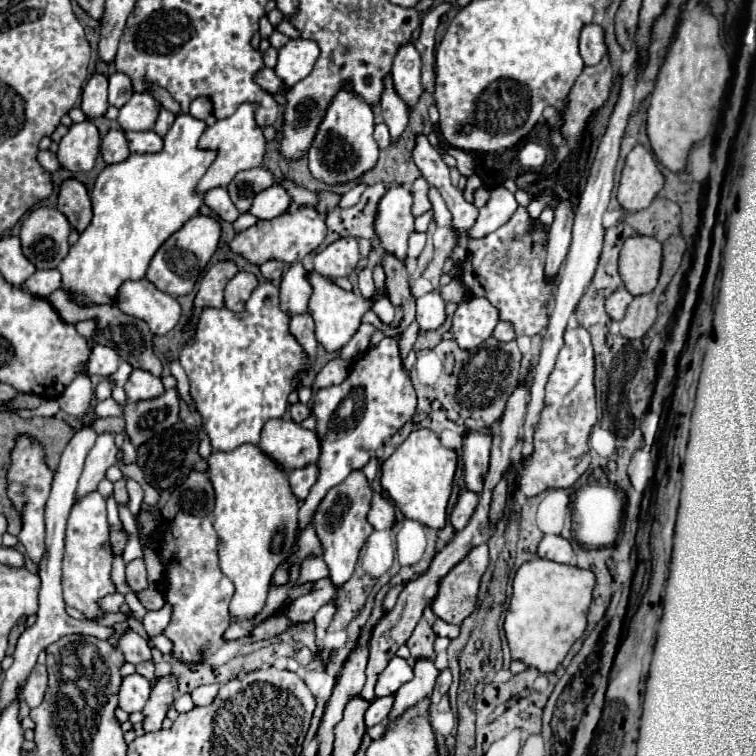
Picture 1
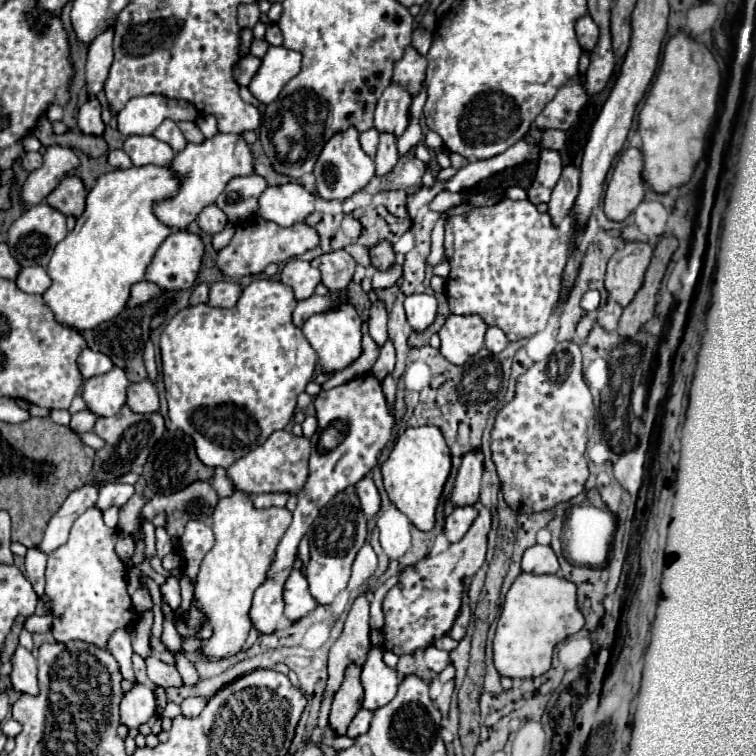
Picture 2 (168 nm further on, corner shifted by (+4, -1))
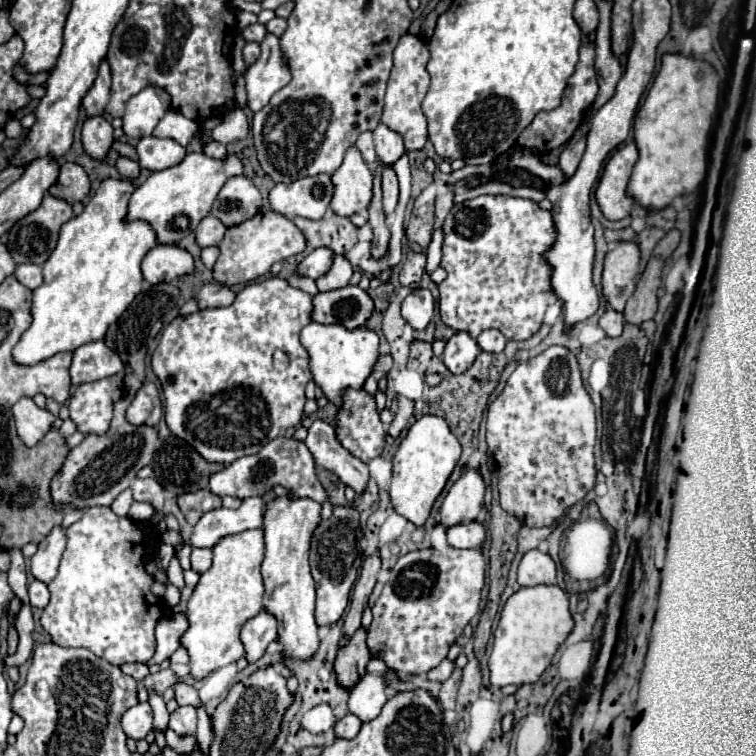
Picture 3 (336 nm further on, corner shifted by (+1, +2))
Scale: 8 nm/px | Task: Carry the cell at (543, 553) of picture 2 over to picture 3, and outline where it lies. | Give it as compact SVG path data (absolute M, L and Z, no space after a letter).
M529 550L517 570L519 586L535 586L535 584L555 584L557 564L553 558L541 550Z

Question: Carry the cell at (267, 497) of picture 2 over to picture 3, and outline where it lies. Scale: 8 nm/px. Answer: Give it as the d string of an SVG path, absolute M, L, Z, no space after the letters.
M261 496L245 498L239 508L217 508L207 512L193 530L191 546L205 546L213 548L215 542L219 542L221 536L261 528L263 524L263 508L265 502Z

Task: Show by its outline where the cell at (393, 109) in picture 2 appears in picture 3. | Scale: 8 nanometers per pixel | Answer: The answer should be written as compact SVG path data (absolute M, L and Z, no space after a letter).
M379 124L375 130L373 130L373 138L375 138L375 148L377 148L377 156L381 162L385 164L393 164L403 152L405 152L405 146L403 146L403 138L399 132L387 128L385 124Z

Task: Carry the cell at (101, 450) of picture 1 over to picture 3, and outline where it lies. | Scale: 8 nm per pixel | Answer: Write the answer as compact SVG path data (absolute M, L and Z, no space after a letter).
M57 524L43 538L43 542L39 542L39 548L37 548L35 556L31 558L31 574L49 584L51 578L55 578L55 574L57 574L59 558L65 550L65 544L67 544L65 528L61 524Z

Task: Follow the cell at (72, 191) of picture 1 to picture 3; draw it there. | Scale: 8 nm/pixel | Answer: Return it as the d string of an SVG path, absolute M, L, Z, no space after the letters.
M63 162L59 178L49 188L49 194L55 196L55 198L65 200L69 204L83 202L87 198L87 194L89 194L89 178L87 178L85 170L79 164Z

